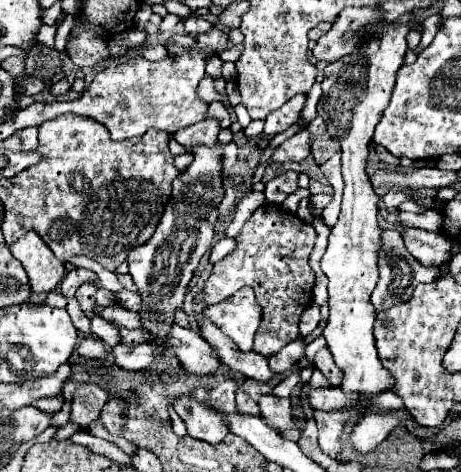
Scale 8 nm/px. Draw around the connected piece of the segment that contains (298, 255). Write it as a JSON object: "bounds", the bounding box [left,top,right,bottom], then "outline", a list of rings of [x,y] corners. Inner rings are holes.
{"bounds":[203,205,315,357],"outline":[[[263,205],[251,215],[241,233],[235,237],[235,251],[217,261],[209,279],[205,281],[203,291],[207,305],[221,303],[241,287],[253,287],[257,303],[263,307],[263,321],[261,329],[257,331],[253,351],[271,357],[281,347],[299,337],[299,317],[303,309],[313,303],[315,273],[309,265],[309,255],[315,247],[315,237],[315,229],[299,221],[297,215]]]}

